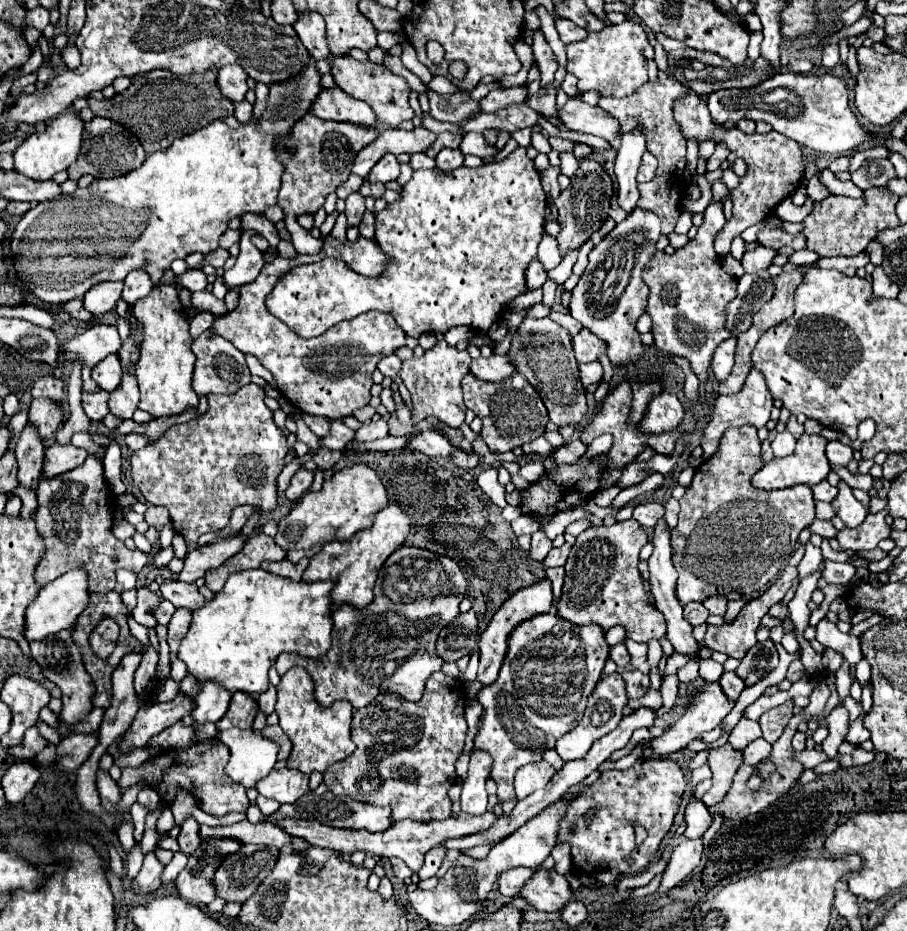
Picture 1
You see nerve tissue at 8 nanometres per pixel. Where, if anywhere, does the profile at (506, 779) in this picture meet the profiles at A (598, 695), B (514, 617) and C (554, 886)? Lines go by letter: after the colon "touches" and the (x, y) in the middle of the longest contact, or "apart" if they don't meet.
A: touches (584, 710)
B: touches (507, 644)
C: apart

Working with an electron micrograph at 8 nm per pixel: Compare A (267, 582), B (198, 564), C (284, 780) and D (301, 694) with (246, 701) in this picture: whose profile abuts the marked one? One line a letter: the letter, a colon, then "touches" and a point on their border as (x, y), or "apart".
A: touches (244, 692)
B: apart
C: apart
D: apart

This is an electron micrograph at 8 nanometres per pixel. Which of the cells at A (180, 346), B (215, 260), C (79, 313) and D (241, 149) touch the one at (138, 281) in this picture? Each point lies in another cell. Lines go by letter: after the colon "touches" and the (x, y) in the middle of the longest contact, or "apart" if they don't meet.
A: touches (143, 298)
B: apart
C: apart
D: touches (140, 269)

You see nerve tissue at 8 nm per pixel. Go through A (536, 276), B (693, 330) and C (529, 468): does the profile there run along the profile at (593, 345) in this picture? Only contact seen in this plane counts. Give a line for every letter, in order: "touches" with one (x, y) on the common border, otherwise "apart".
A: apart
B: apart
C: apart

